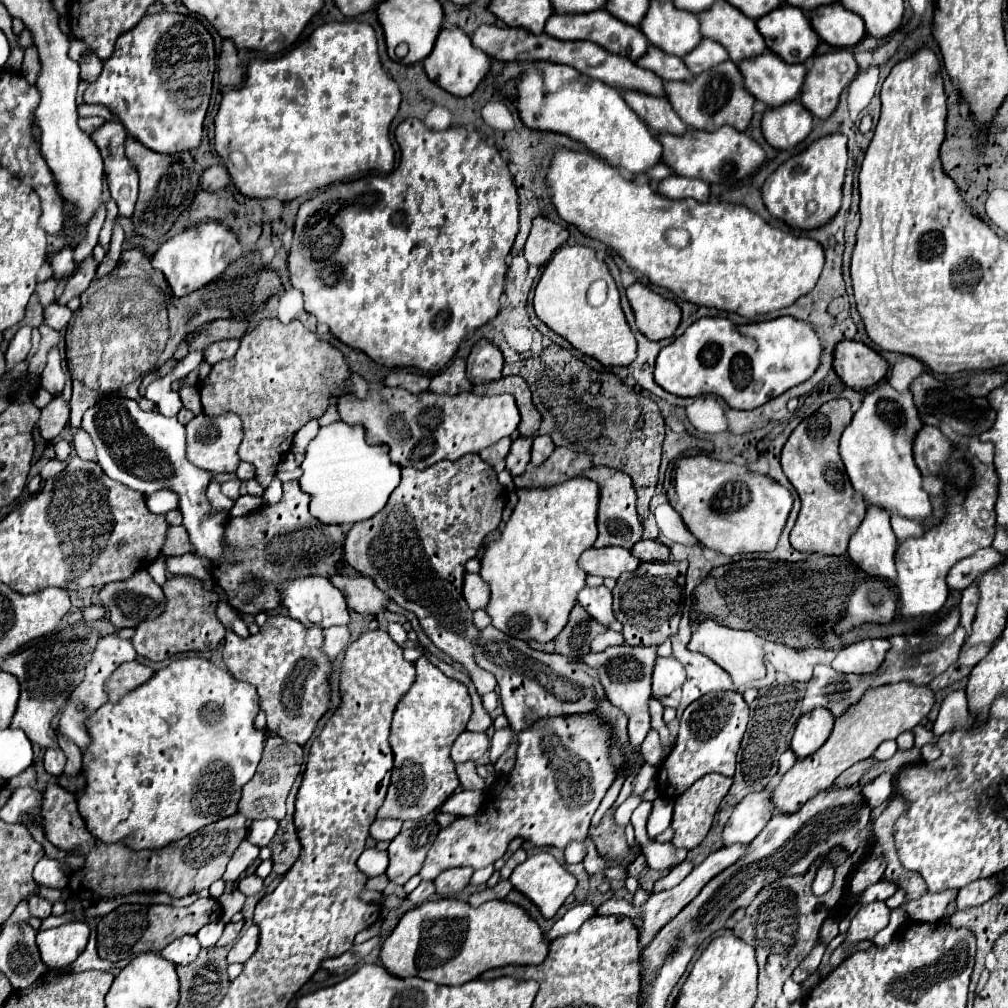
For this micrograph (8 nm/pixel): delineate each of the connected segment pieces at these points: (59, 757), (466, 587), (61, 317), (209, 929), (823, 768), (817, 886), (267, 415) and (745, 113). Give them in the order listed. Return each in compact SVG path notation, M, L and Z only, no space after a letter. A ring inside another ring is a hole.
M49 747L49 749L45 751L43 761L45 761L45 769L47 769L47 773L51 773L51 775L55 775L55 777L63 773L65 757L63 757L63 751L61 751L59 747Z
M465 573L465 577L463 577L463 597L465 597L471 611L485 609L487 601L489 601L489 593L491 593L489 585L485 581L481 581L481 575Z
M51 303L47 305L47 309L43 309L43 323L49 327L59 327L57 331L61 331L61 327L65 327L69 323L73 312L67 306Z
M213 921L209 925L205 925L201 931L197 933L197 939L201 943L201 947L211 947L219 941L221 933L223 933L223 927L225 927L225 921Z
M903 681L895 685L883 685L879 689L869 689L855 707L851 707L843 717L835 719L833 733L825 745L819 747L819 751L797 759L797 763L783 775L781 783L773 791L775 807L783 813L793 813L811 797L815 797L815 793L829 789L845 769L857 761L867 759L883 741L897 739L903 731L911 731L915 725L919 725L931 707L933 691L929 687L915 687Z
M827 861L821 863L821 867L819 867L819 871L817 871L817 877L815 877L815 881L813 881L813 893L815 893L815 895L823 895L823 893L827 893L827 891L831 889L833 871L835 871L835 869L833 869L831 863L827 863Z
M265 319L257 329L249 331L247 337L241 339L241 347L233 359L221 361L211 367L211 373L203 381L199 381L199 393L203 413L207 413L209 417L215 417L219 413L237 413L241 417L245 427L245 437L239 449L241 461L249 461L255 465L255 479L267 489L275 479L275 469L281 457L291 449L293 435L307 421L319 419L327 411L331 397L353 395L349 377L351 371L341 351L337 351L327 341L319 339L315 333L305 329L301 321L291 321L285 325L279 319Z
M729 59L709 71L695 75L695 81L663 81L663 87L675 113L693 129L715 131L725 123L735 127L737 131L745 131L753 117L755 99L743 89L741 73Z

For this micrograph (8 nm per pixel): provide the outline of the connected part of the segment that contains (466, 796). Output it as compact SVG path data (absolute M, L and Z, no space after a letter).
M464 790L460 793L453 794L443 805L441 812L451 813L455 817L461 815L473 815L477 813L485 803L485 797L481 791Z

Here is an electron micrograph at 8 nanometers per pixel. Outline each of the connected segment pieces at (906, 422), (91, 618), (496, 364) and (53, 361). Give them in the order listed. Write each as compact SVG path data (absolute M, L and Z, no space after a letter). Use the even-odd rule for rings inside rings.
M889 383L865 395L853 421L841 435L841 459L845 463L851 485L867 503L897 511L907 519L925 519L931 515L929 495L921 489L921 473L913 461L913 439L923 427L919 411L913 405L911 391L895 391Z
M97 604L97 605L91 605L91 607L86 608L83 611L83 616L81 619L81 622L94 622L98 619L102 619L105 615L106 612L106 608L101 605L101 604Z
M479 339L467 357L467 377L471 379L471 383L473 385L491 383L501 377L501 369L503 355L499 347L495 347L487 339Z
M53 349L49 353L49 361L47 361L47 367L43 371L43 389L47 389L53 397L57 397L57 395L61 395L63 385L65 385L65 375L61 371L59 351Z

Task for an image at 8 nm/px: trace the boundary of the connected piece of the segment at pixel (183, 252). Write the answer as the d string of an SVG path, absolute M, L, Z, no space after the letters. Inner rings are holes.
M207 221L199 223L195 229L183 231L167 239L151 257L151 265L163 271L173 293L177 297L183 297L195 289L201 289L203 285L207 285L207 281L219 277L219 273L223 273L227 265L239 255L241 255L241 243L237 241L235 233L217 221Z

